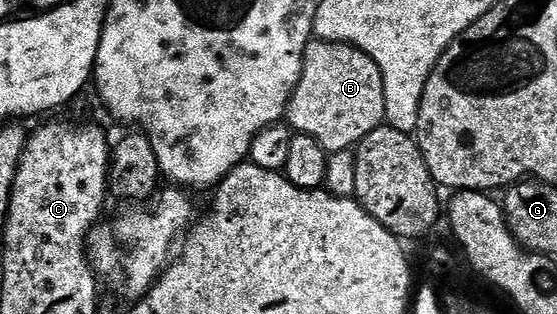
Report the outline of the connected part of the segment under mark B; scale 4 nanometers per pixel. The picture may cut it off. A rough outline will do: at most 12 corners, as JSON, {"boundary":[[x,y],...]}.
{"boundary":[[349,44],[305,48],[287,124],[328,153],[385,124],[379,66]]}

